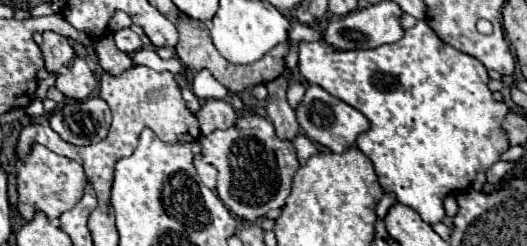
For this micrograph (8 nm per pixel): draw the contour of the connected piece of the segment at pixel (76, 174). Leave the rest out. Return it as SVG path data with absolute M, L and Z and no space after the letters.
M33 145L27 159L17 161L17 191L19 191L19 213L25 221L33 219L35 211L43 211L49 219L57 219L61 213L71 209L81 197L85 187L85 173L77 161L61 157L43 145Z

